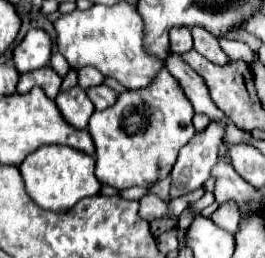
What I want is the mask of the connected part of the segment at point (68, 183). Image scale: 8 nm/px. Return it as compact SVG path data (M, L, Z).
M41 146L37 152L25 158L25 162L19 166L25 188L31 200L51 212L61 212L73 208L81 198L95 196L101 190L101 182L93 174L93 156L75 150L71 146Z

